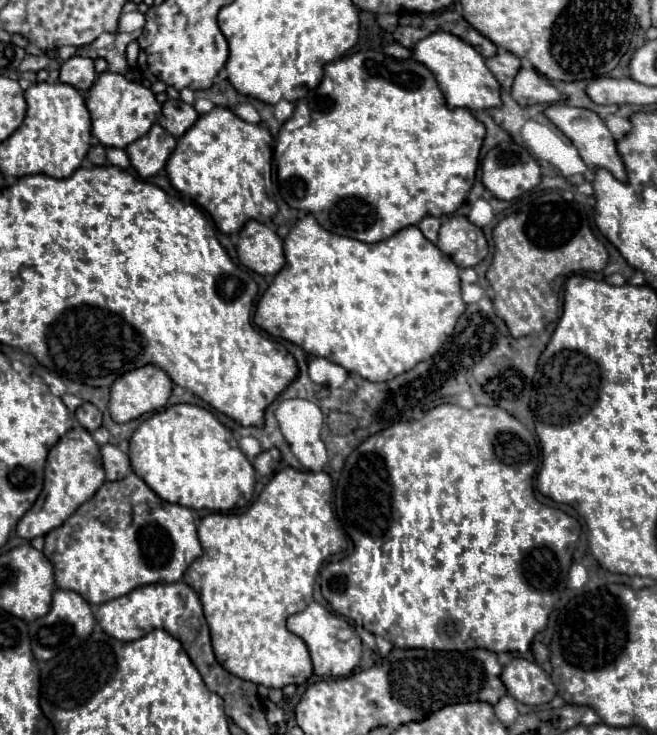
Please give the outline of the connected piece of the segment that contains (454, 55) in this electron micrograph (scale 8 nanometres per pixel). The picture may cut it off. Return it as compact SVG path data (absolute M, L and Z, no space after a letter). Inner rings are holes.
M431 33L427 35L423 41L415 43L411 47L411 57L423 65L427 65L427 69L431 69L431 73L435 73L435 79L439 81L439 87L443 89L445 97L447 97L447 105L451 109L455 107L467 107L467 109L487 109L487 107L495 107L495 105L501 105L501 99L499 99L499 83L495 81L493 73L487 69L485 65L485 59L463 39L455 37L453 33Z

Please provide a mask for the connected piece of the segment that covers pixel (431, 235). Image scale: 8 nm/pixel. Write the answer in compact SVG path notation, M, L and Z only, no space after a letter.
M425 217L425 219L419 223L419 229L423 231L423 235L425 235L431 243L437 241L439 227L441 227L441 219L437 219L437 217Z

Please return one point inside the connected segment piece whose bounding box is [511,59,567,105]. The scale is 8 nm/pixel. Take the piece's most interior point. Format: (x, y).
(529, 88)

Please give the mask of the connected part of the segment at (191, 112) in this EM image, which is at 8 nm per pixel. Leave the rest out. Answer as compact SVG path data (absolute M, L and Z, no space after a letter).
M167 99L161 107L157 123L163 125L163 129L167 129L171 135L181 137L197 121L197 117L199 113L195 111L193 105L181 99Z

